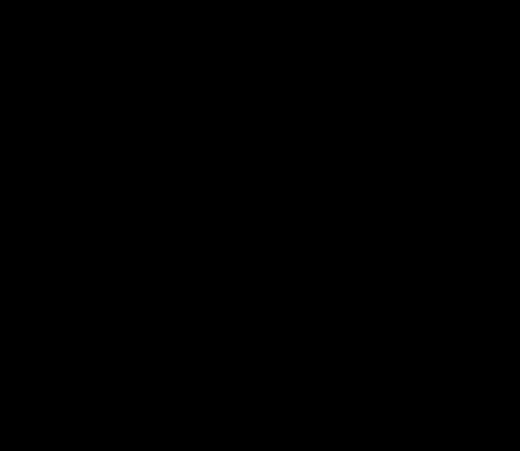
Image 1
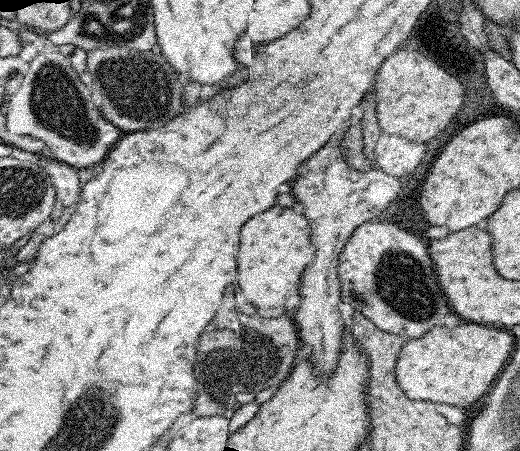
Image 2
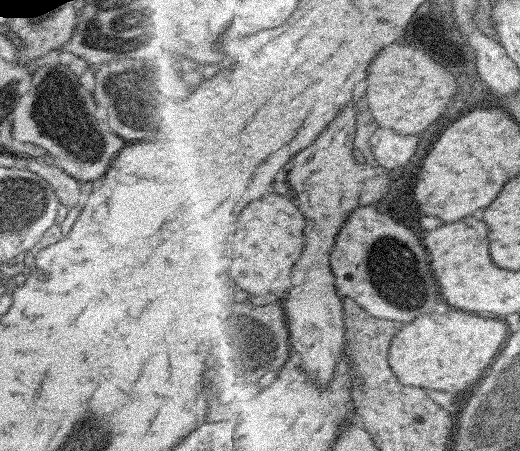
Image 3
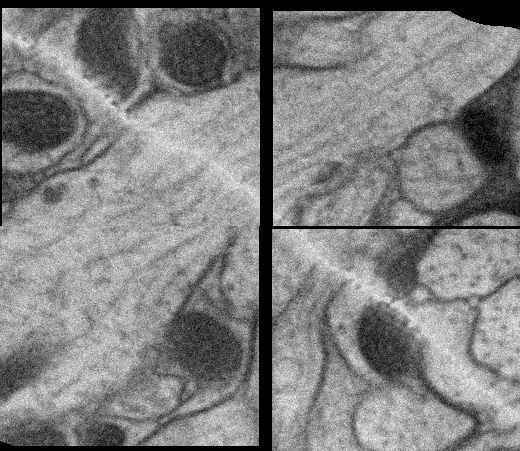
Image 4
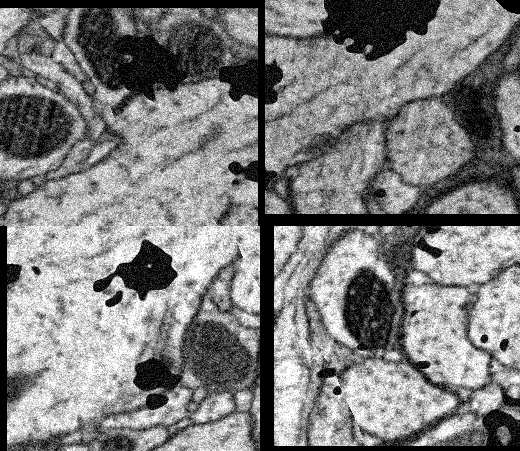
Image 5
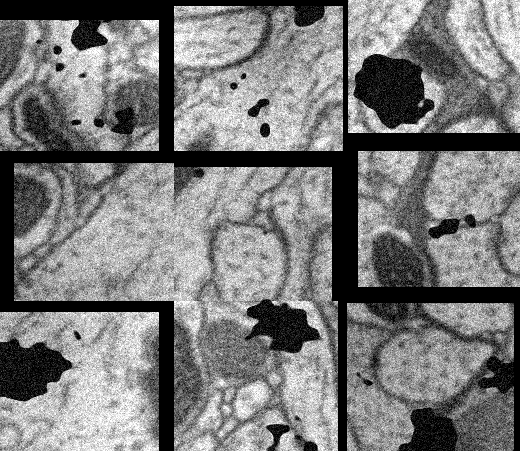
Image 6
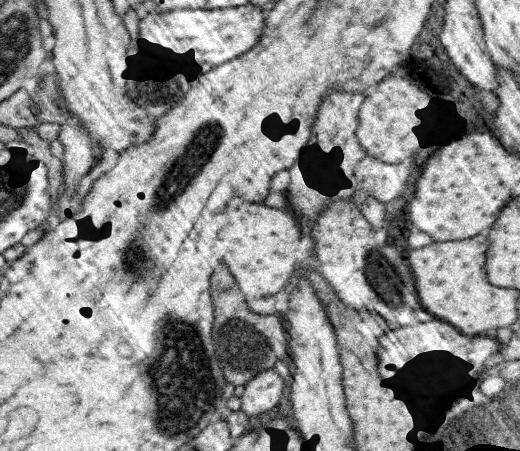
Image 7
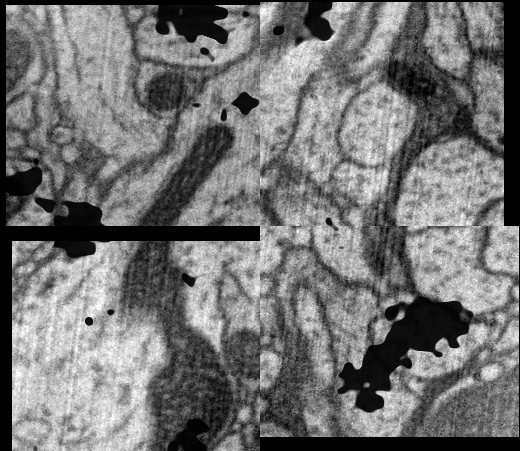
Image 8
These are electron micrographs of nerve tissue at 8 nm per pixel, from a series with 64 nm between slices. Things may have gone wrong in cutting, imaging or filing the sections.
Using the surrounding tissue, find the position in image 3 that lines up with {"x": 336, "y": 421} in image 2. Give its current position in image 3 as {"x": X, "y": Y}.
{"x": 333, "y": 412}

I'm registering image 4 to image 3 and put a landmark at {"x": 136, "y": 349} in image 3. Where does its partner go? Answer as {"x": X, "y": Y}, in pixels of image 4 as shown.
{"x": 114, "y": 282}

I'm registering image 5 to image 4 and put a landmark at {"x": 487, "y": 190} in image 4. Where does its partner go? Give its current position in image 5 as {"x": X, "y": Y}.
{"x": 479, "y": 164}

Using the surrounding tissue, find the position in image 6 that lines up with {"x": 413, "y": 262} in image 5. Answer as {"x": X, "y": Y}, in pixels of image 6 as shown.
{"x": 429, "y": 215}

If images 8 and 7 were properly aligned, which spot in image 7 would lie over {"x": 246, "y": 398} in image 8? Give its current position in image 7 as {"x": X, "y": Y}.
{"x": 235, "y": 383}

